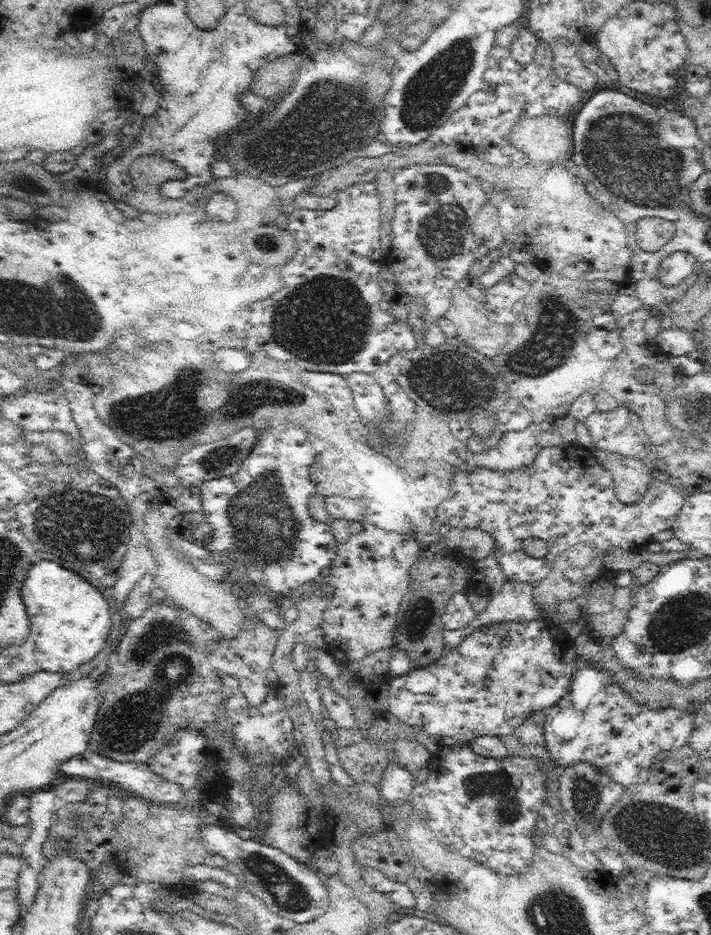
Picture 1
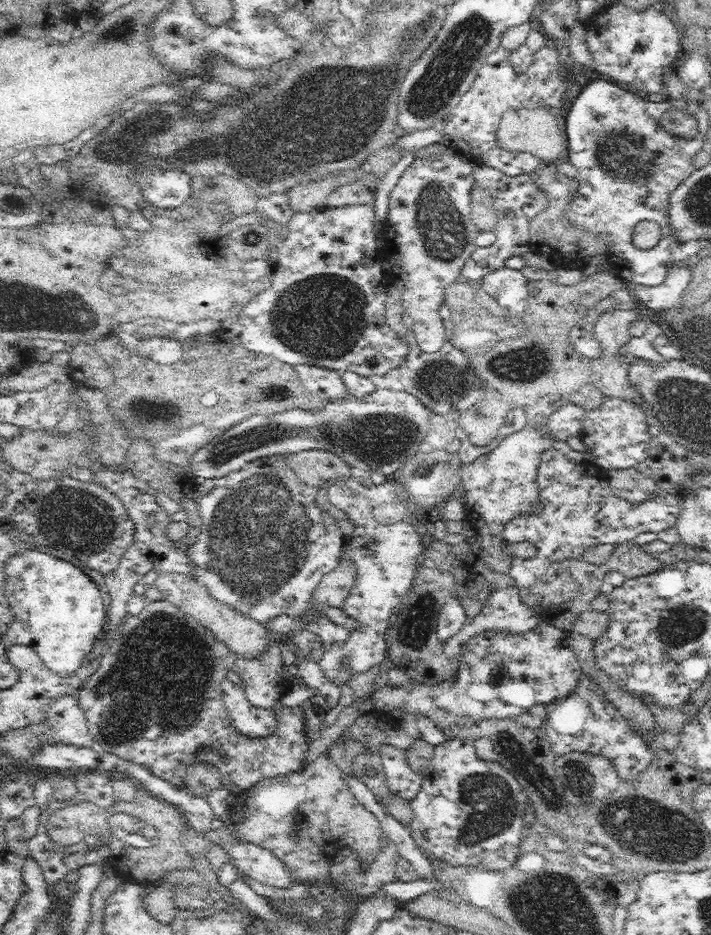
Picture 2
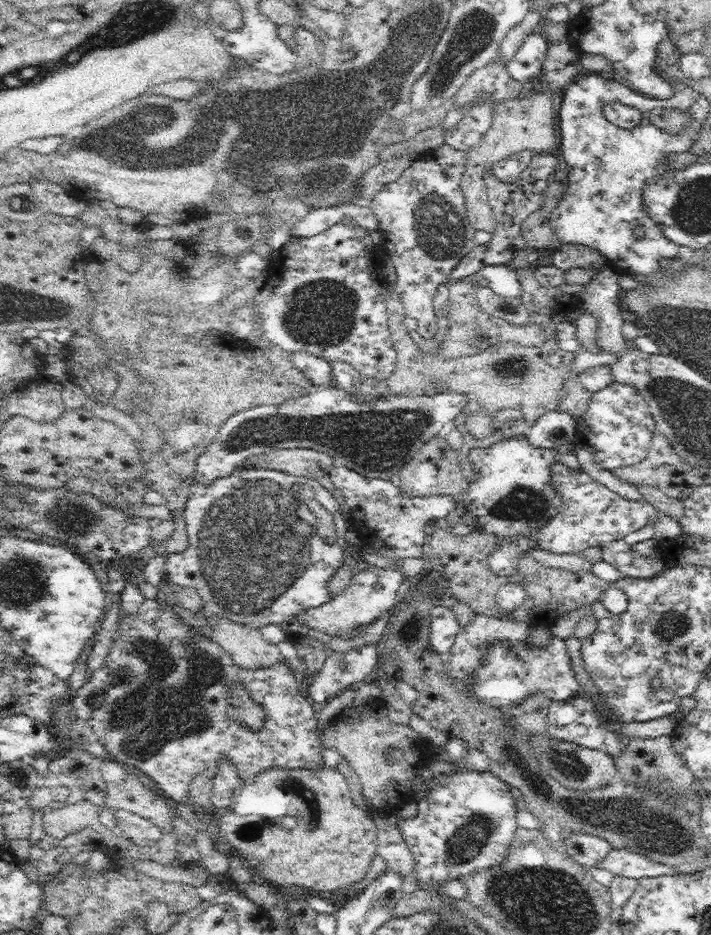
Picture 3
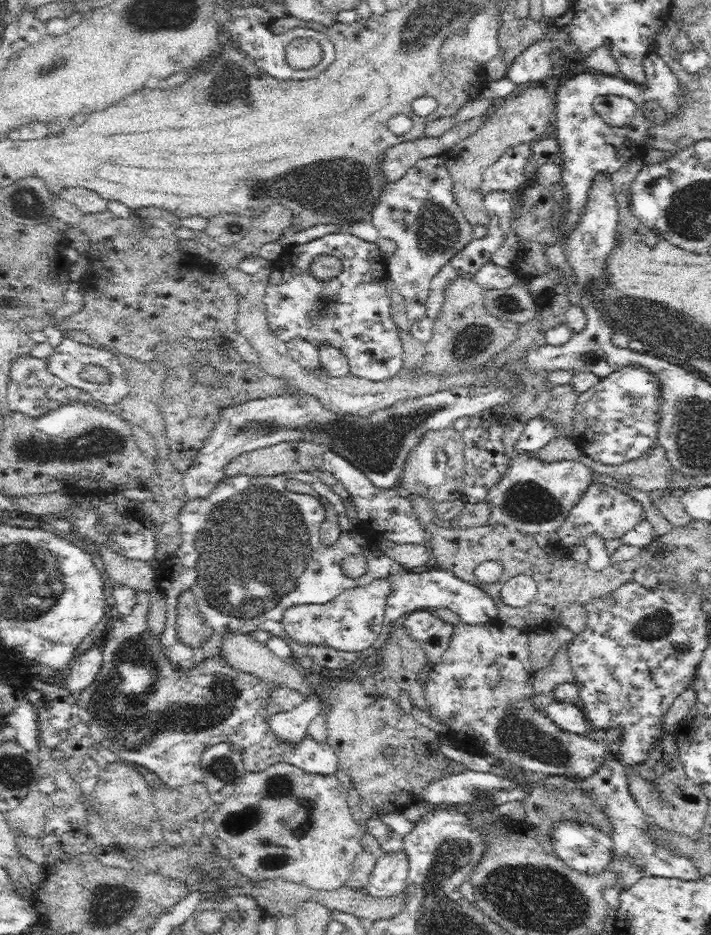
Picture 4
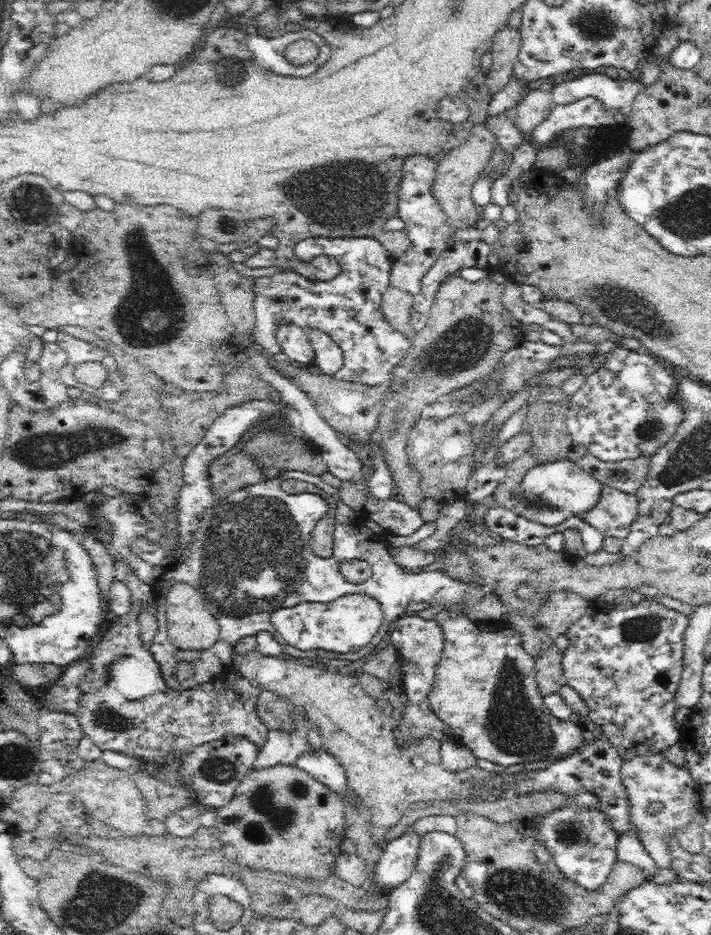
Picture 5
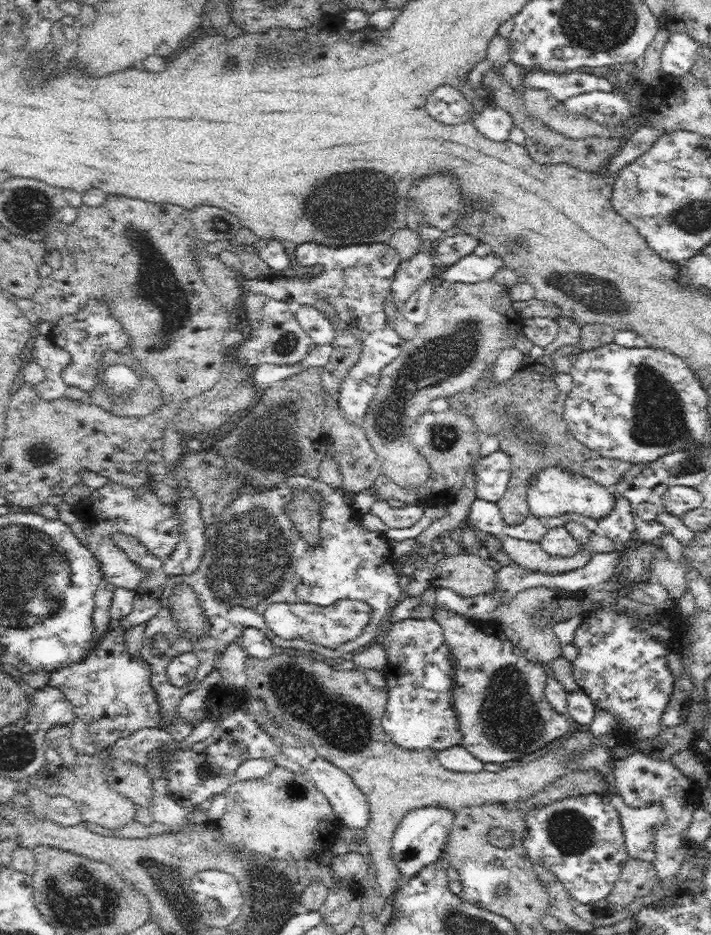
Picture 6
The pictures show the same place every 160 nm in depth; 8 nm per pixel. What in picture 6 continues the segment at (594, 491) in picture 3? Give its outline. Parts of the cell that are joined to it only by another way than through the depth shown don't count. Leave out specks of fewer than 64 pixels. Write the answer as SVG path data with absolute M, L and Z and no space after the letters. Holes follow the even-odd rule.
M615 496L612 512L597 521L598 532L612 539L616 549L622 549L636 532L632 505L624 496Z

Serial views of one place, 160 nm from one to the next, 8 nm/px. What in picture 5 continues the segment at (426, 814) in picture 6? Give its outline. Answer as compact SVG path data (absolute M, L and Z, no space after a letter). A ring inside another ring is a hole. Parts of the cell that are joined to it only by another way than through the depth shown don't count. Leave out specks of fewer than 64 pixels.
M412 831L392 839L381 850L374 877L384 894L406 883L416 870L421 835Z

